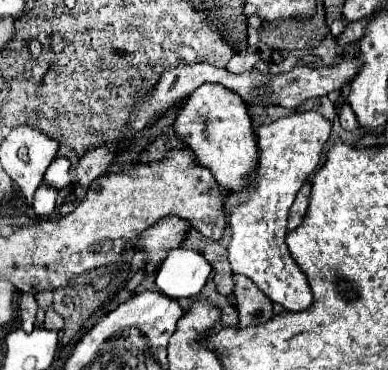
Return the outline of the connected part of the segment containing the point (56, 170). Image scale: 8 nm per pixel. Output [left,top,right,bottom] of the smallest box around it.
[43,156,71,188]

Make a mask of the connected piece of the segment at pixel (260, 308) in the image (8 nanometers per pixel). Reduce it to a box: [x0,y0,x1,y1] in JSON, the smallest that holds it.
[233,274,273,328]

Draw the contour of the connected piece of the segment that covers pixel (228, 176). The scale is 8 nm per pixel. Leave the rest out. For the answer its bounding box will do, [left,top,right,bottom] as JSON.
[173,84,257,192]

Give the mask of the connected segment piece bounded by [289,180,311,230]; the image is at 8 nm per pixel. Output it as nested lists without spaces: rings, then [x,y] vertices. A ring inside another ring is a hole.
[[[307,180],[307,182],[301,186],[301,190],[297,192],[295,202],[293,202],[291,210],[289,210],[289,230],[297,228],[297,224],[301,224],[301,220],[303,220],[303,216],[305,216],[305,212],[307,212],[309,194],[311,194],[311,182]]]

